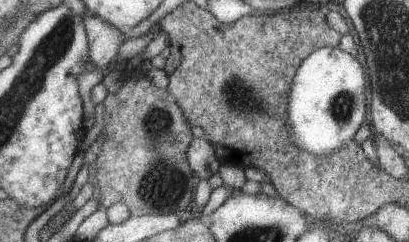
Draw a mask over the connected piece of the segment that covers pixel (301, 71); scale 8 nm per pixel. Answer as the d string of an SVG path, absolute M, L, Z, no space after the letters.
M324 46L314 50L304 58L294 72L291 83L289 83L289 107L287 107L287 123L293 137L293 147L299 147L301 151L309 155L333 155L335 151L341 151L354 139L354 134L361 127L365 119L365 77L359 61L337 48Z

